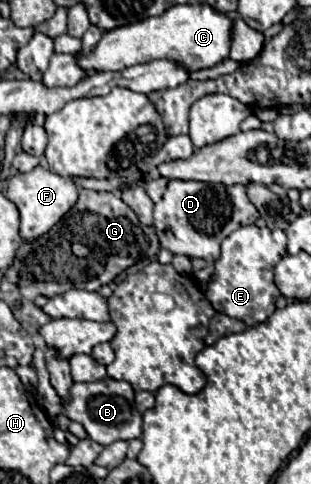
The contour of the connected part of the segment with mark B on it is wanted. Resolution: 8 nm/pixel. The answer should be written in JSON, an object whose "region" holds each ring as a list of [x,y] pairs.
{"region":[[[105,377],[91,383],[73,383],[69,389],[71,401],[61,403],[63,413],[85,427],[89,437],[101,445],[111,445],[113,441],[129,441],[141,437],[141,415],[133,403],[133,387],[127,381],[115,381]]]}

